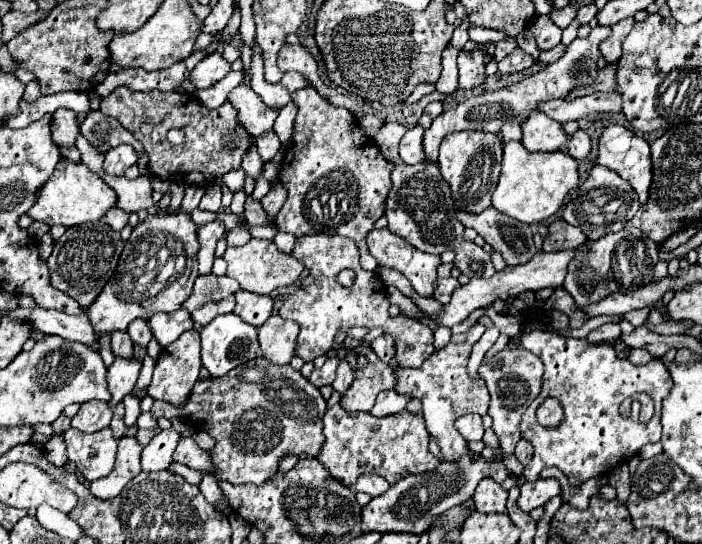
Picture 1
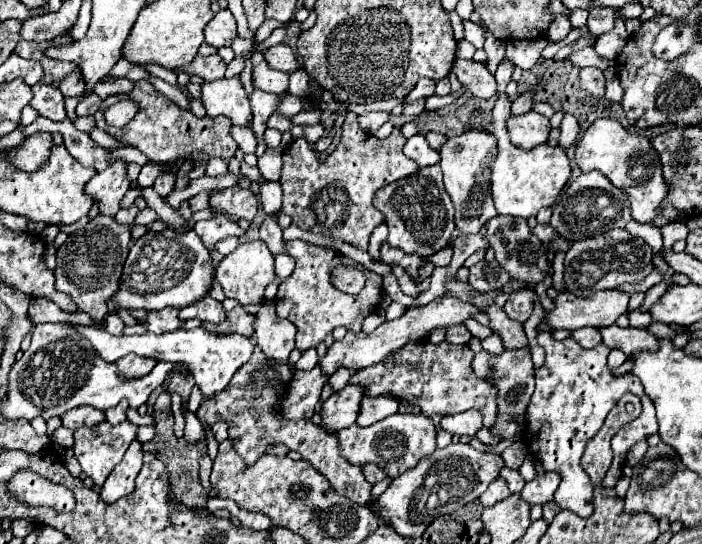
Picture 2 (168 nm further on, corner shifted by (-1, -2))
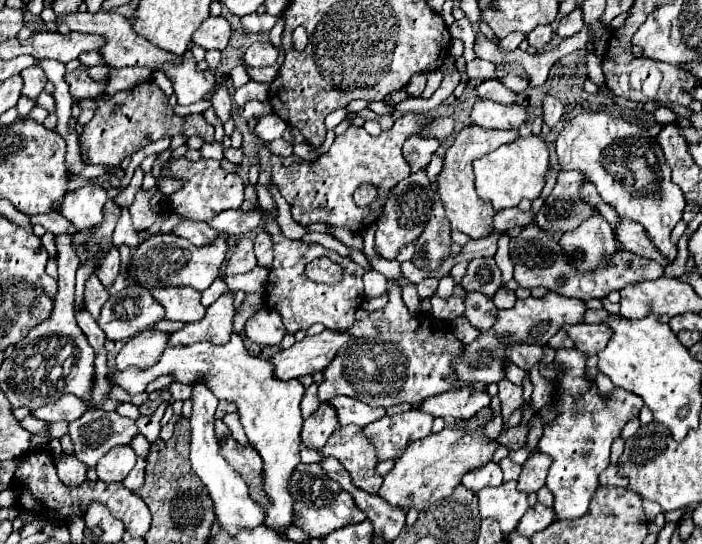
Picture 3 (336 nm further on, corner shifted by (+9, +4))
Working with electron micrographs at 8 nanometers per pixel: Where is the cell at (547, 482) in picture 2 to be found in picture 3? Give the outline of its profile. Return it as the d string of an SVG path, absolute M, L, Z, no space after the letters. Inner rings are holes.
M536 453L526 459L522 465L522 475L518 479L518 491L536 493L546 485L546 473L552 465L552 459L544 453Z

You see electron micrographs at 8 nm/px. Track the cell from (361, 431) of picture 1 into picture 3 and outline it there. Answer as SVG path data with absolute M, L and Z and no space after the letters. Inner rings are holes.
M410 409L392 417L380 417L362 427L362 433L374 445L380 461L398 459L412 441L432 433L432 417L420 409Z

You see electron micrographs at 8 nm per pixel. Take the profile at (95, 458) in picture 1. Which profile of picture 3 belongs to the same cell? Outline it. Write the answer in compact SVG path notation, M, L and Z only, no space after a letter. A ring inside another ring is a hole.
M88 409L80 419L72 421L68 429L76 459L86 463L90 469L96 467L98 459L106 451L116 445L130 443L130 439L138 433L132 419L104 409Z

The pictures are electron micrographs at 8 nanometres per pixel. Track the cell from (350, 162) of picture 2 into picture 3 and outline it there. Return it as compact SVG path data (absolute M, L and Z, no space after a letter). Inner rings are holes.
M406 113L398 117L390 131L382 131L378 137L368 135L362 127L350 125L334 143L332 147L318 157L314 163L290 165L284 167L280 155L270 153L272 163L272 183L280 189L284 199L290 203L292 217L300 225L310 223L330 223L340 229L348 229L352 233L364 233L382 213L382 203L386 201L386 191L394 187L400 179L410 175L410 165L402 157L402 145L406 137L416 135L418 127L430 123L432 119L418 113ZM372 183L380 187L378 199L368 207L358 207L352 201L352 193L362 185Z

